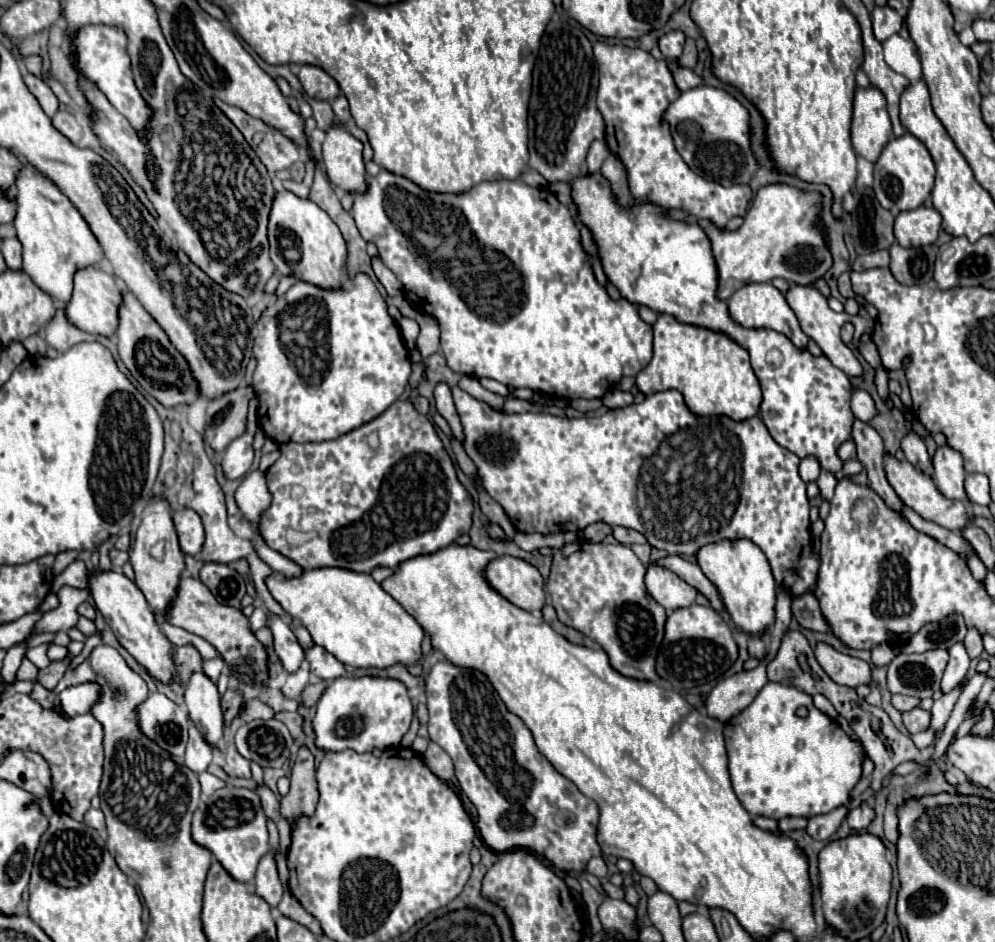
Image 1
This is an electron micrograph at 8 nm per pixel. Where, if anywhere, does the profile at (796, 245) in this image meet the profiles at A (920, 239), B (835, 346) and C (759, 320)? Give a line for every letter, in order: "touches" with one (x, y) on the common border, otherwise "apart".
A: apart
B: touches (802, 285)
C: touches (744, 286)

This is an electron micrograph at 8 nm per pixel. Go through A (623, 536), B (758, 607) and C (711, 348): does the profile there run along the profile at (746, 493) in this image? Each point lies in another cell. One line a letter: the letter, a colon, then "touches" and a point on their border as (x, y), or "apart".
A: touches (634, 530)
B: touches (755, 547)
C: touches (697, 414)

